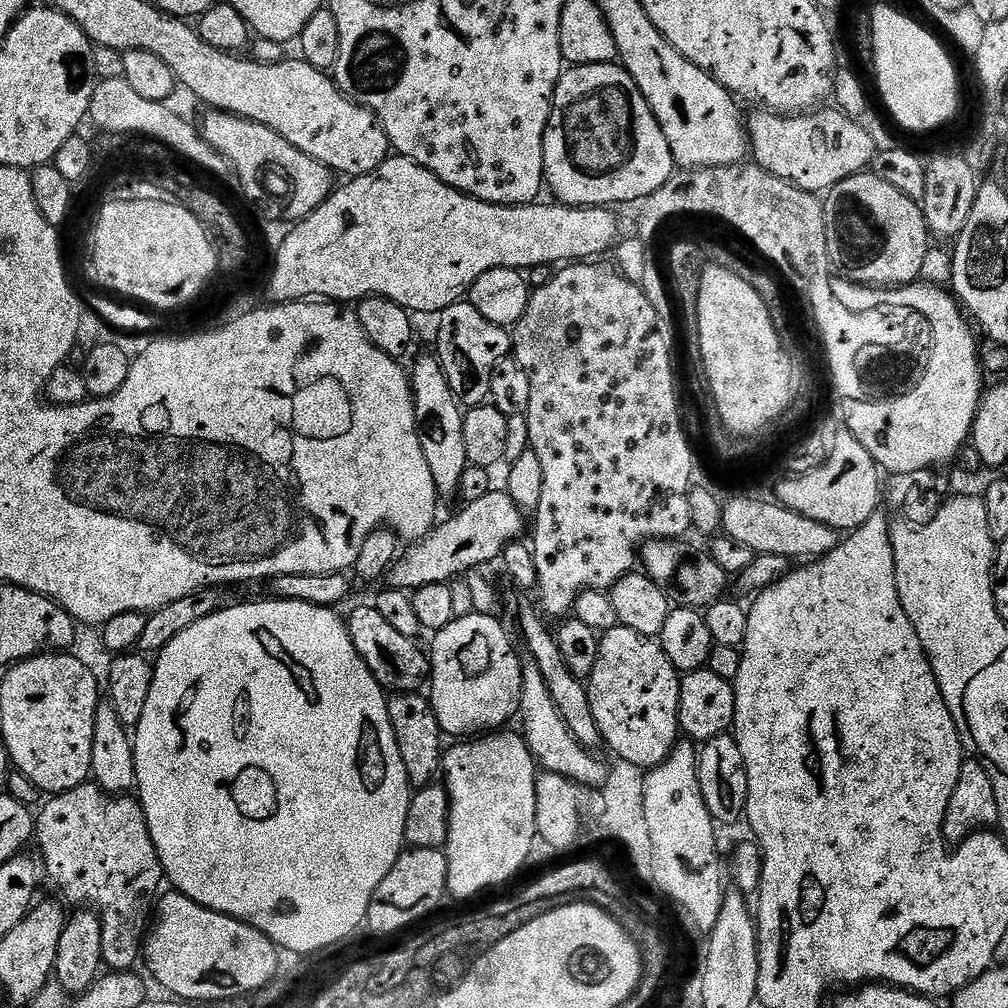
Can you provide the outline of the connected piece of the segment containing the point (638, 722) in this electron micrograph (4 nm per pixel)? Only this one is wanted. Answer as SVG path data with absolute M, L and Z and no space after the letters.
M623 626L610 629L600 636L600 649L594 670L588 675L586 687L590 710L594 710L594 722L602 734L604 744L612 747L614 757L634 766L651 770L658 767L672 753L681 739L680 731L680 677L670 658L660 649L655 639L638 634Z

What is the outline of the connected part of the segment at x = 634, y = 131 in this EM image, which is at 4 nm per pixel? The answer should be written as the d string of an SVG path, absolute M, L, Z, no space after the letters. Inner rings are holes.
M619 63L578 64L561 74L544 135L546 188L559 203L570 208L635 205L666 186L677 168L662 126Z

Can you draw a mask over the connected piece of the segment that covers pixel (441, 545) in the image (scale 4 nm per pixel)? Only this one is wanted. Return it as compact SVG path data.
M493 490L486 493L484 497L478 498L478 502L464 504L461 509L457 516L450 517L445 524L443 522L437 523L428 535L421 540L409 543L403 549L402 555L396 563L387 569L387 587L397 590L415 590L422 586L446 584L457 578L467 577L476 569L483 569L484 564L490 563L491 560L499 561L506 548L523 537L525 513L508 496L507 491Z

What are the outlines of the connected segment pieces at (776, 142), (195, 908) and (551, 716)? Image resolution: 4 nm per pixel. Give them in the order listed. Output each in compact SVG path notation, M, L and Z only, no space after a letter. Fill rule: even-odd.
M835 107L827 108L796 115L756 110L752 117L749 115L746 120L748 142L750 156L756 167L787 180L789 184L795 184L803 192L813 194L827 194L838 182L865 171L878 151L875 138L860 125L860 122L842 110L837 110Z
M175 890L165 891L159 897L154 908L154 919L150 931L142 944L142 960L148 963L152 976L165 988L165 993L187 1000L225 1000L231 1002L237 996L246 996L265 988L278 975L276 967L280 964L281 953L269 936L263 936L256 928L235 920L232 916L223 916L209 908L203 908L188 896Z
M523 646L519 647L517 651L522 678L518 720L522 722L522 726L520 726L522 735L532 755L535 756L543 771L562 775L584 788L602 788L608 780L609 765L605 765L594 757L596 755L582 747L570 734L564 719L554 706L554 700L546 688L545 678L542 676L538 662L535 661L534 654Z

